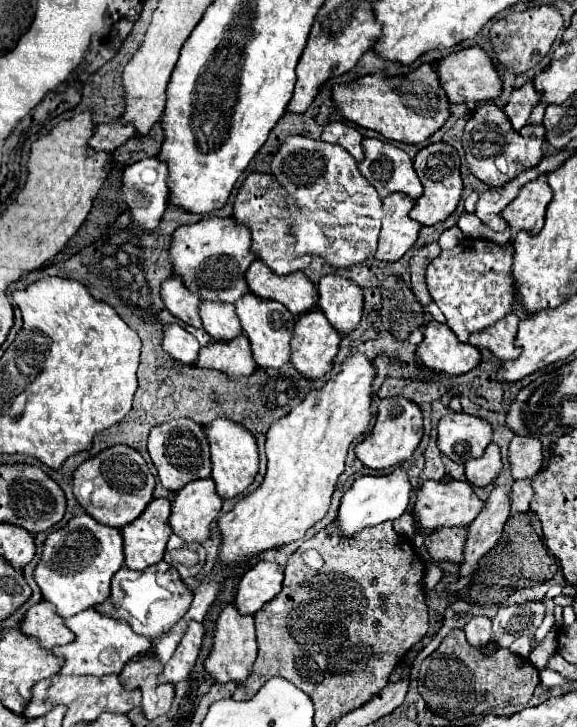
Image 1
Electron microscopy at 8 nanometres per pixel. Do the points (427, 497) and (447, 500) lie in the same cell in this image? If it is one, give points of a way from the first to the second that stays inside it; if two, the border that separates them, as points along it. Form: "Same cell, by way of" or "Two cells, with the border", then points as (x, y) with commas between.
Same cell, by way of (437, 498)

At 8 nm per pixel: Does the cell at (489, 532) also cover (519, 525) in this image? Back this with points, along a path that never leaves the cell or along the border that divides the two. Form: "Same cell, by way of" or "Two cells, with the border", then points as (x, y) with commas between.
Two cells, with the border (473, 573), (478, 567), (479, 559), (485, 553), (488, 553), (501, 538), (508, 519)

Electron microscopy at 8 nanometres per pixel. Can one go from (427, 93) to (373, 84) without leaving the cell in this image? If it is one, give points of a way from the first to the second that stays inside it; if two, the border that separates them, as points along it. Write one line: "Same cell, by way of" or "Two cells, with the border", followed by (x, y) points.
Same cell, by way of (400, 88)

